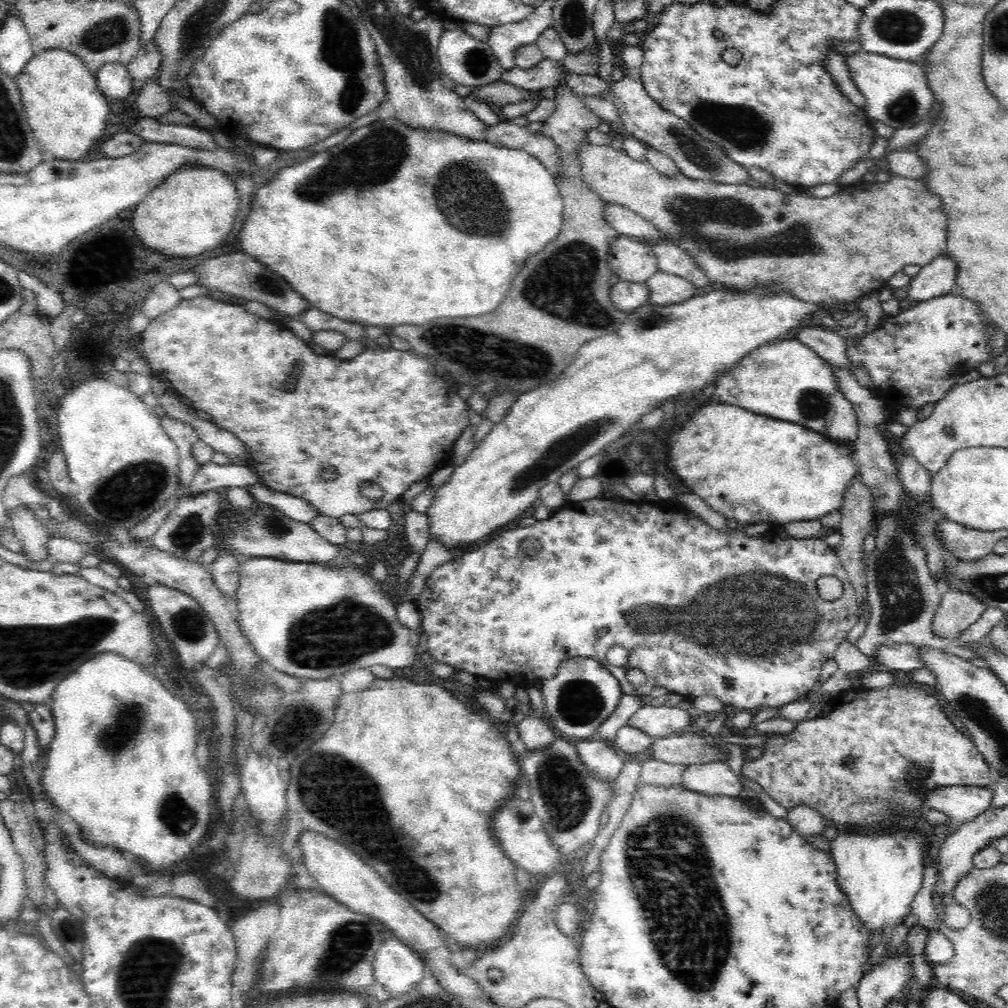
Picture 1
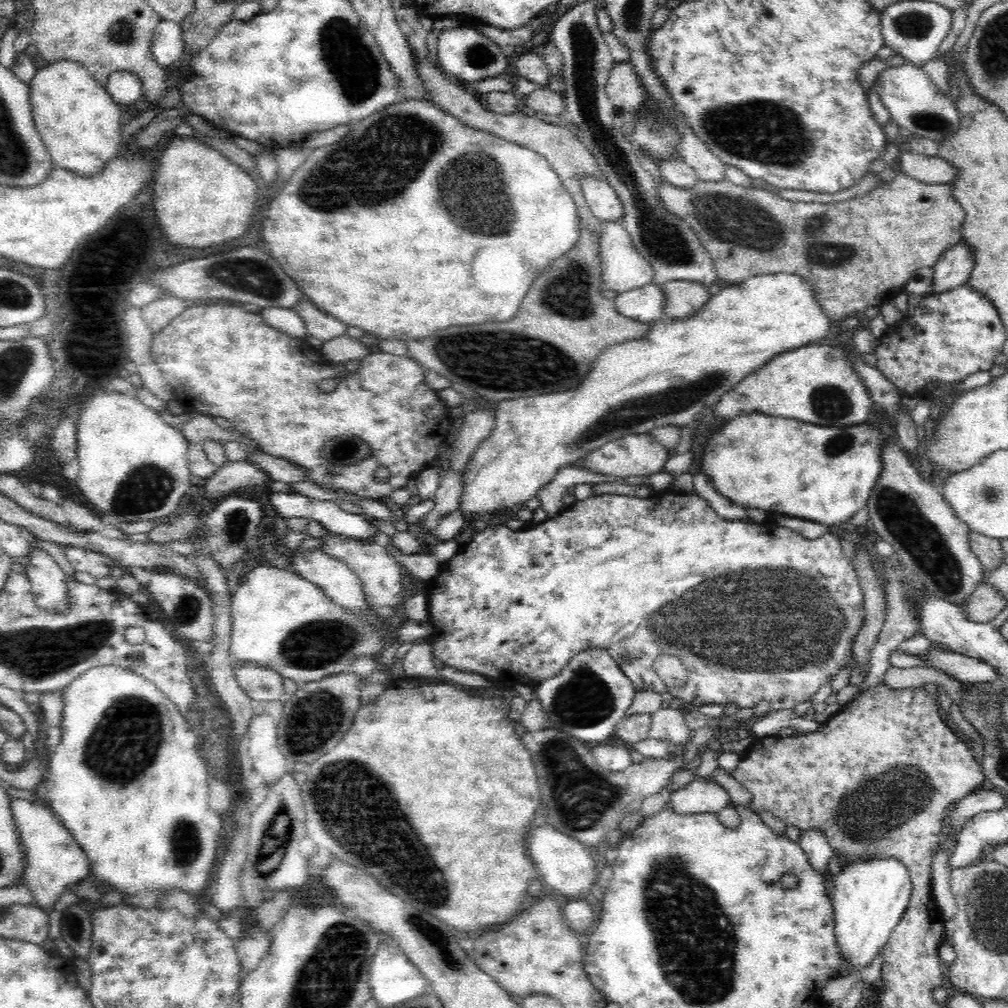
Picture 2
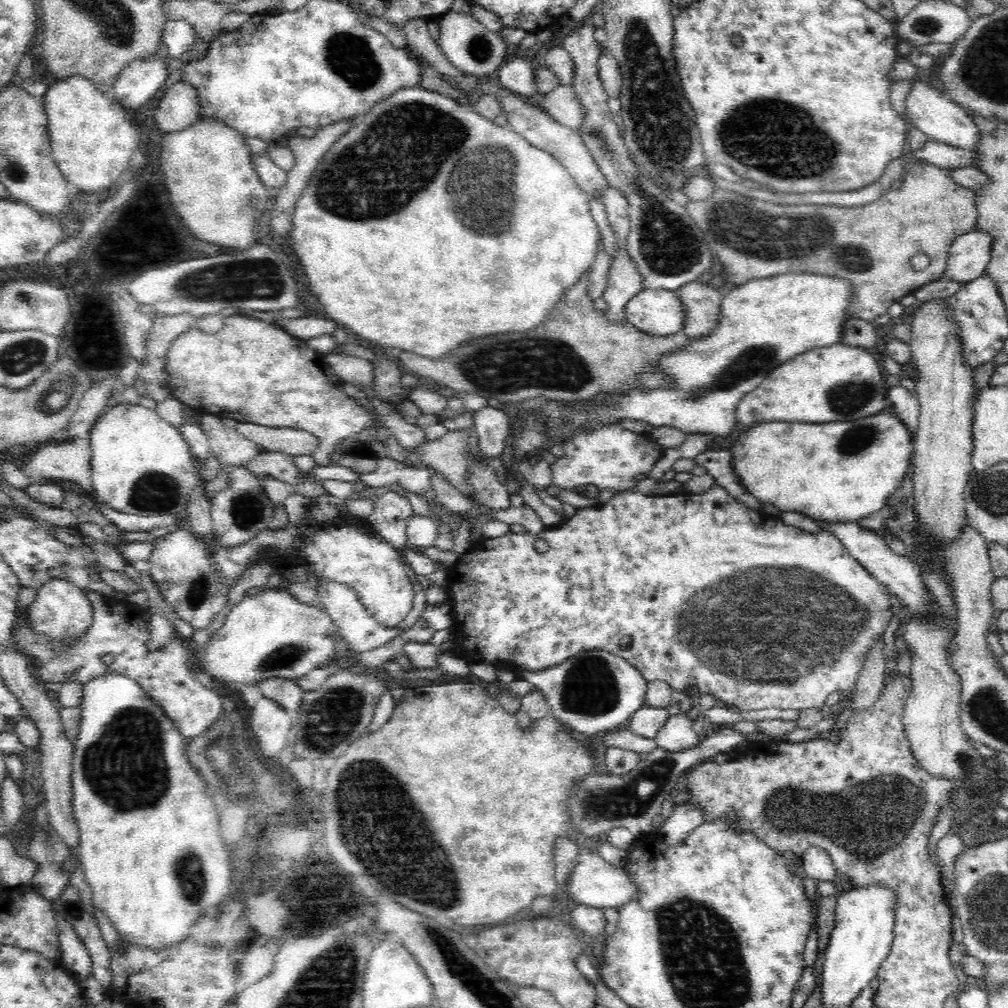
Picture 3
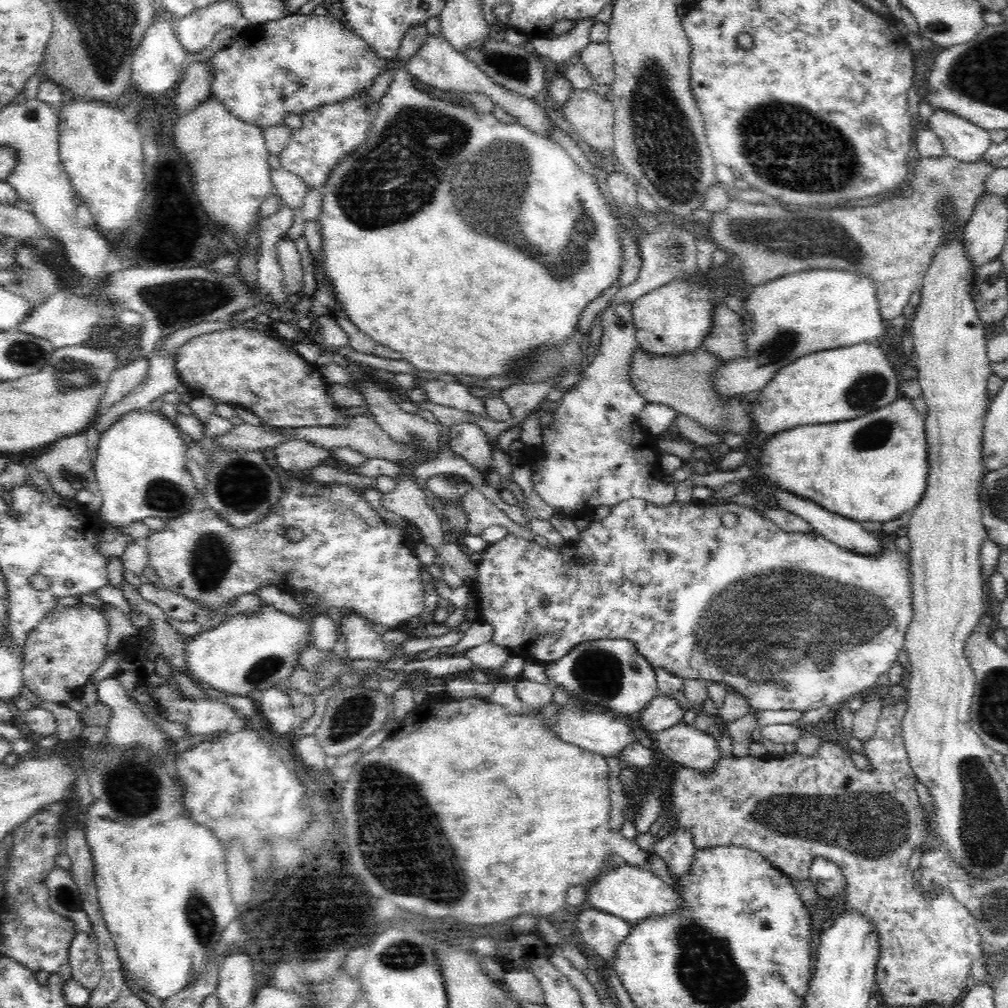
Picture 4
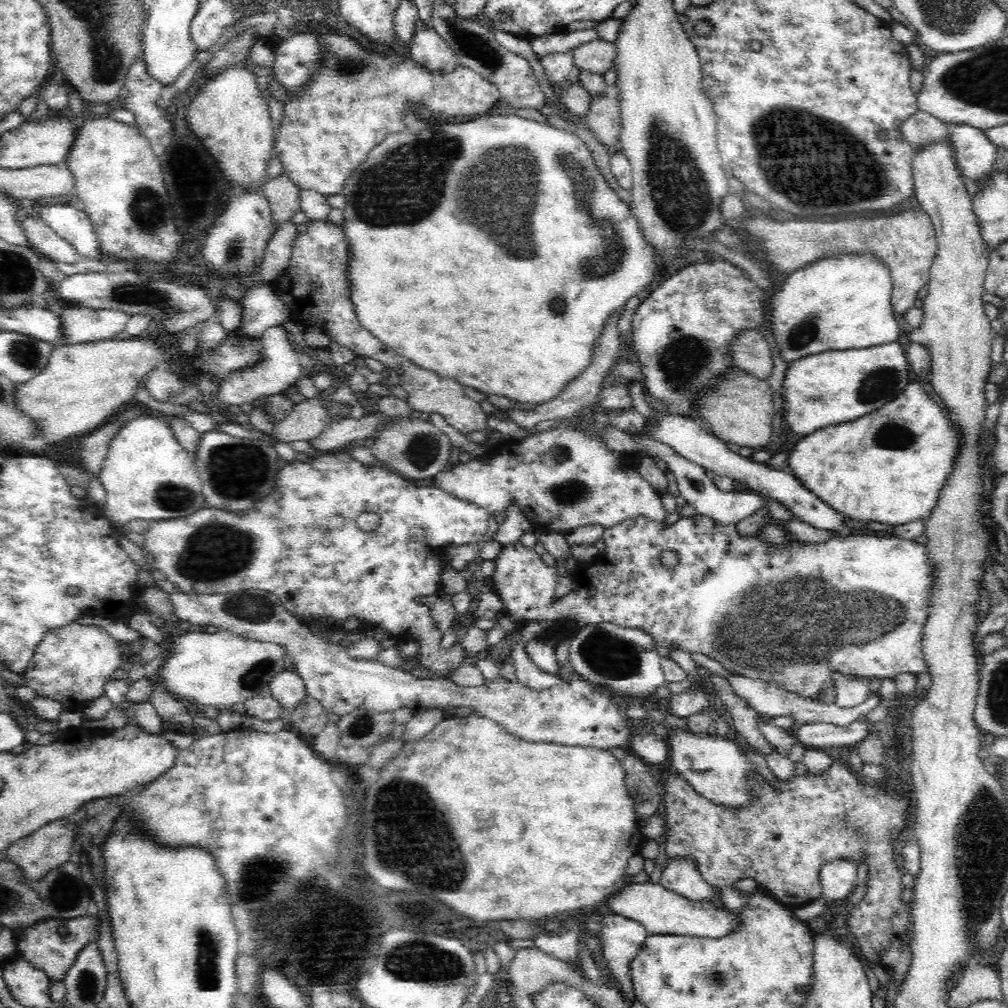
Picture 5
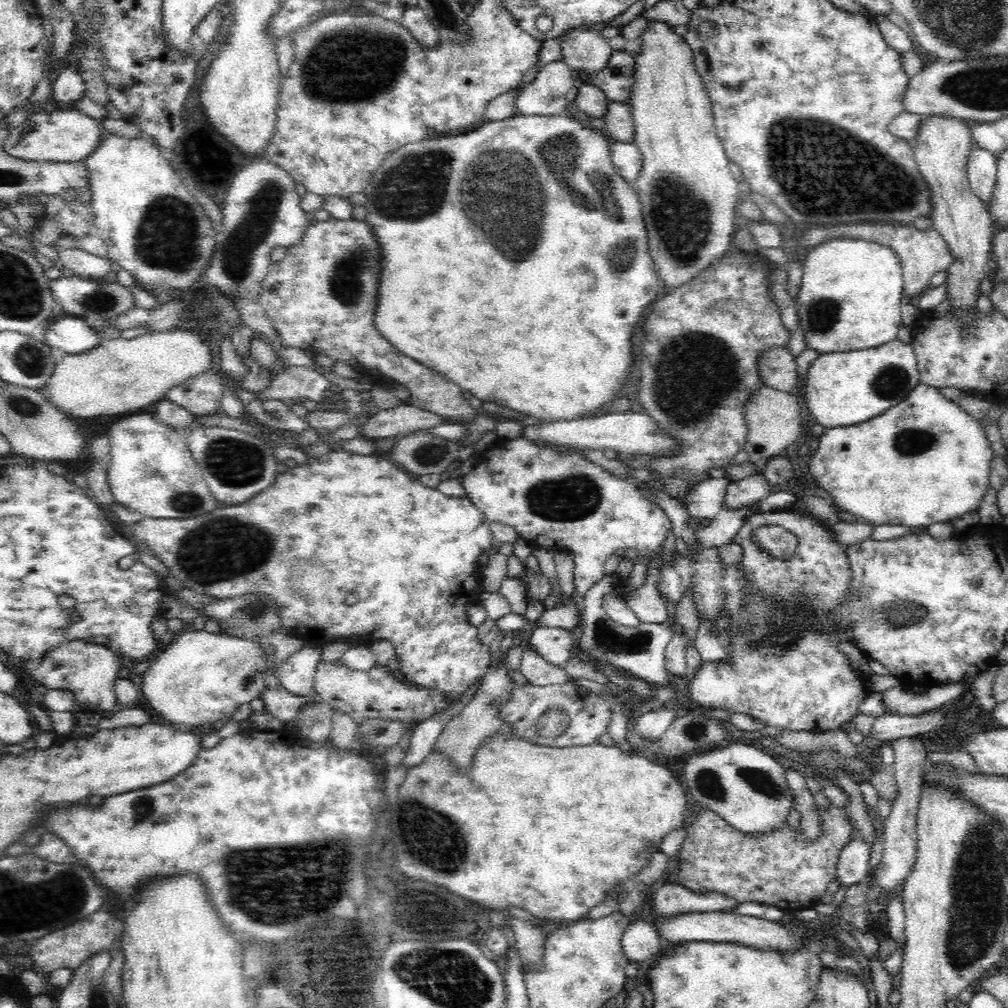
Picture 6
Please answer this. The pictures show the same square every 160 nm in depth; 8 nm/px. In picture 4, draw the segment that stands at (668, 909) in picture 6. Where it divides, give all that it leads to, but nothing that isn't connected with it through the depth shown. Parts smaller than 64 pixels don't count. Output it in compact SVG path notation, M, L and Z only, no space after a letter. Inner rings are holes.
M671 830L654 843L653 852L664 859L670 872L670 878L682 878L692 870L692 860L697 848L691 832L687 830Z

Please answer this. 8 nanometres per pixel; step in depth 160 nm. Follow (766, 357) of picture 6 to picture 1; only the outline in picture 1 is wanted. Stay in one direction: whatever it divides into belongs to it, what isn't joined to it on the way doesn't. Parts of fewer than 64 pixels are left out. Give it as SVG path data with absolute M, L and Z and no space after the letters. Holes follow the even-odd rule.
M658 271L645 284L649 287L649 303L660 306L678 304L700 293L693 282L668 272Z

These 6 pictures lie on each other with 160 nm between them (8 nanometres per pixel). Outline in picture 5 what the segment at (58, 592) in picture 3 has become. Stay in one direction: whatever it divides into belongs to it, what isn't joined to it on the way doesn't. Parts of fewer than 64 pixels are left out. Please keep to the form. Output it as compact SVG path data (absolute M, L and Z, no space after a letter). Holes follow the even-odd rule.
M77 621L49 631L36 646L32 660L19 678L34 689L37 696L46 695L62 704L62 710L79 710L86 704L104 696L104 686L110 674L126 665L121 643L98 626L84 626Z

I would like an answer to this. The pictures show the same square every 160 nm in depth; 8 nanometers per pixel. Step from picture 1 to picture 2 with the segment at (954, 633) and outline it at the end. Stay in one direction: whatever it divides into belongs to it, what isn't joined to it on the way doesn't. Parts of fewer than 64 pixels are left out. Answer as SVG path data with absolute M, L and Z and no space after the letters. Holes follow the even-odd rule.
M982 582L960 607L971 622L991 623L1006 608L1006 597L988 582Z

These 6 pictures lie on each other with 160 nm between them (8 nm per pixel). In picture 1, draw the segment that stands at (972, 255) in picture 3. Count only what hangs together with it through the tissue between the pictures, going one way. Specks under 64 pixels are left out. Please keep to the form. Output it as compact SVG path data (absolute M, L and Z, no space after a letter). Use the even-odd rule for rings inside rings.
M941 254L930 264L922 266L910 281L908 296L914 301L927 301L956 291L956 260Z

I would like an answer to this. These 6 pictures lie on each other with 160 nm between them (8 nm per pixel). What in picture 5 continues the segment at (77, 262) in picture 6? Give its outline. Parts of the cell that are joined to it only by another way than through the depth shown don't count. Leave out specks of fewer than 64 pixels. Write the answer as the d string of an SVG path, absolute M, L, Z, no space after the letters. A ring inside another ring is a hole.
M26 217L19 221L23 226L24 235L28 238L30 248L40 254L46 260L76 264L82 259L78 251L67 240L58 236L42 219Z

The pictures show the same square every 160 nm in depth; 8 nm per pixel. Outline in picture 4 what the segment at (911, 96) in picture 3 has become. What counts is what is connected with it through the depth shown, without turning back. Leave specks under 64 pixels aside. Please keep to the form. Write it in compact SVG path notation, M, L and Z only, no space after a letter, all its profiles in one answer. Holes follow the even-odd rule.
M934 109L928 125L941 141L946 155L962 162L979 161L993 144L990 131L945 110Z

